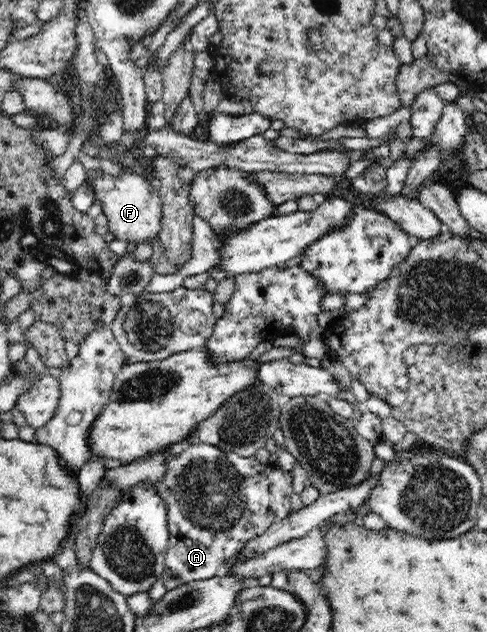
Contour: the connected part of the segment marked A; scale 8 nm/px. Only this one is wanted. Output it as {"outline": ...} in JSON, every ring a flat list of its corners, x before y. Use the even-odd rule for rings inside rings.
{"outline":[[210,442,188,445,165,459,165,473,153,483,156,493,167,505,169,542,165,551,165,570,160,582,165,589,178,588,194,580,207,580,220,575,220,567,234,557,245,543,262,535,273,523,284,519,292,509,292,477,274,465,262,465,254,456,242,457,232,450,218,449]]}

